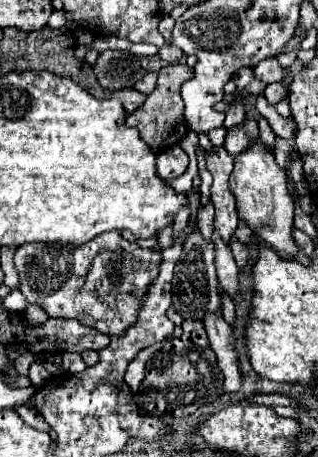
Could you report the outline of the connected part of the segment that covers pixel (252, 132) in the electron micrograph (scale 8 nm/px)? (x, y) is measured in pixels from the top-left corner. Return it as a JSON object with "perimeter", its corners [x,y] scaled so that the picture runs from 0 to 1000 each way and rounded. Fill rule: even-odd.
{"perimeter":[[[770,258],[758,271],[726,276],[726,280],[714,284],[701,324],[708,324],[726,341],[745,341],[745,337],[764,333],[764,328],[796,311],[796,302],[808,302],[808,298],[814,298],[808,267]]]}

